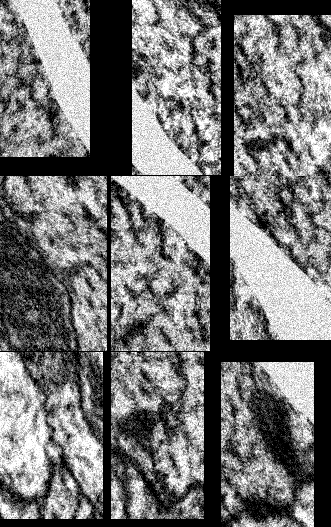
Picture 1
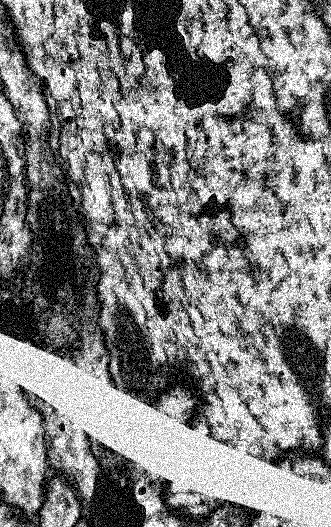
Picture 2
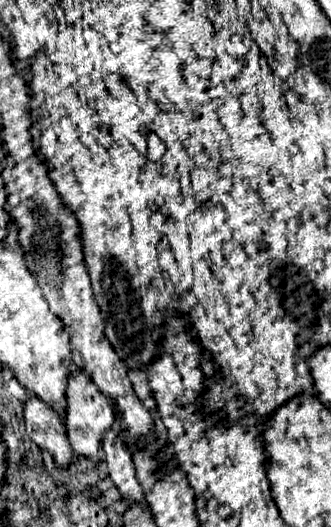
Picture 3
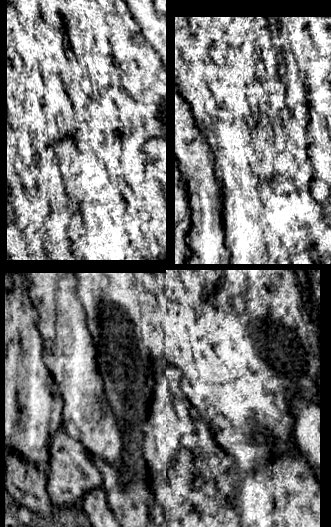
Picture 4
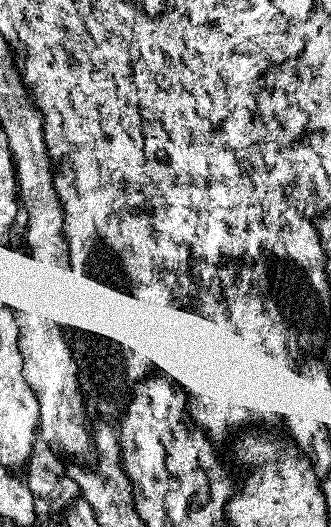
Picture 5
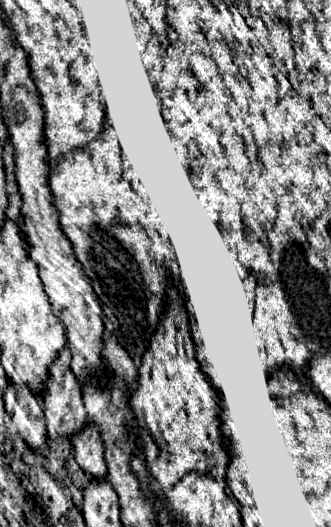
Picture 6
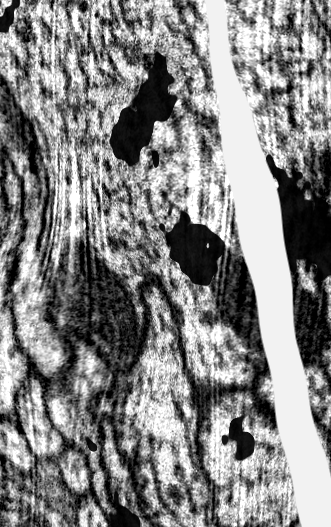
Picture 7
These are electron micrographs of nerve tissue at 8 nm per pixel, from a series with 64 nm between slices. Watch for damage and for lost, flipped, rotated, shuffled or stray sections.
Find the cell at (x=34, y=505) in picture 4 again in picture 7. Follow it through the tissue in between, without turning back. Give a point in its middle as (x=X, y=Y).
(x=11, y=445)

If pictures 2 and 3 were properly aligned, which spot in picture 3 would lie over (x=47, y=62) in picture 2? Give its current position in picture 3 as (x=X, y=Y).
(x=21, y=53)

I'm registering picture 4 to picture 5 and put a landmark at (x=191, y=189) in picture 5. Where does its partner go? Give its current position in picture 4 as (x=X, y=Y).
(x=26, y=222)

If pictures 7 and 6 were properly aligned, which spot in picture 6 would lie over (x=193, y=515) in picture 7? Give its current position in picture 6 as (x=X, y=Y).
(x=206, y=483)

